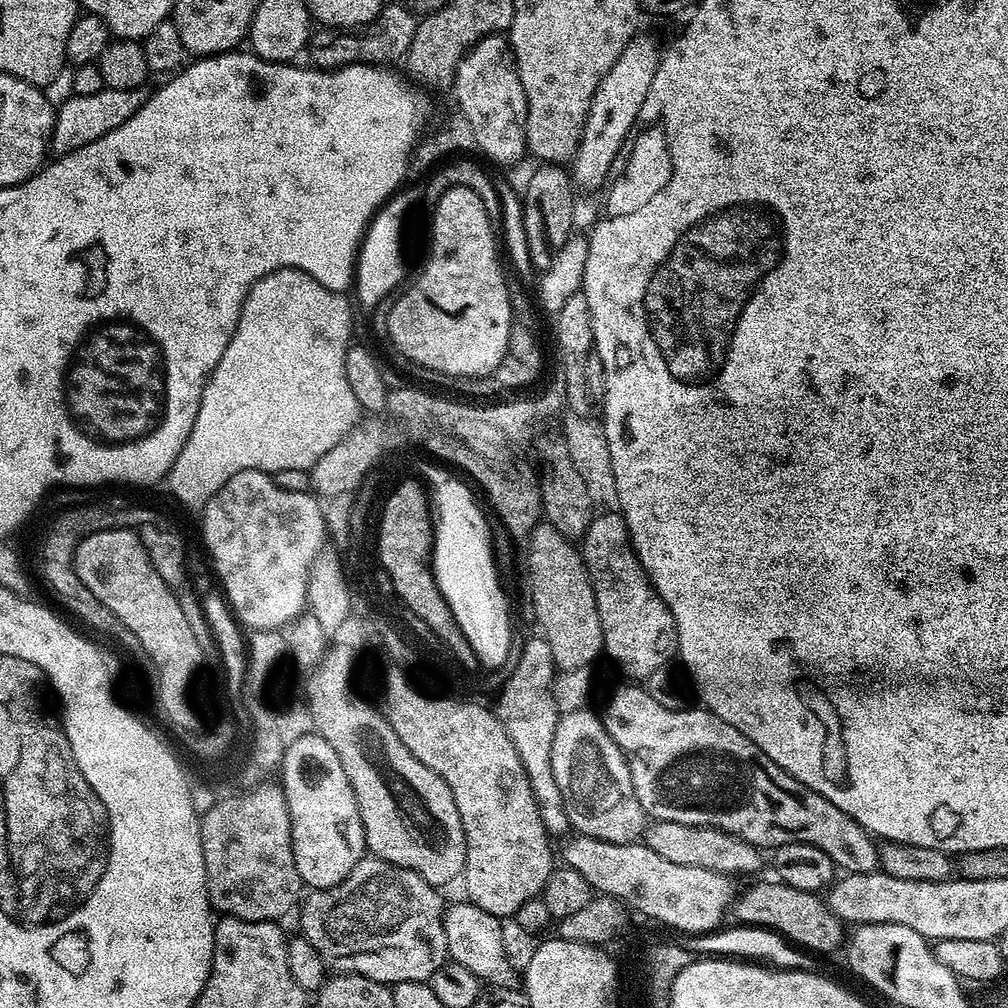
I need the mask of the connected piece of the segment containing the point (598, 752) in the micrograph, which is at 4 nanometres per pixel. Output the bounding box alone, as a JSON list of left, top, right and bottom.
[550,707,646,844]

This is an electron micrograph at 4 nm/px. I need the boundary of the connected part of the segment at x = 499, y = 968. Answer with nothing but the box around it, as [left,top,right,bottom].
[444,903,518,988]

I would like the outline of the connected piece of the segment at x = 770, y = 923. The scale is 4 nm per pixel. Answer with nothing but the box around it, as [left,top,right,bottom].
[730,882,846,954]

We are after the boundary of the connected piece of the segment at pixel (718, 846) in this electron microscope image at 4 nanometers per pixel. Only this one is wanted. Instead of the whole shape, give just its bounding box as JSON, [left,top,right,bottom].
[642,820,761,878]

